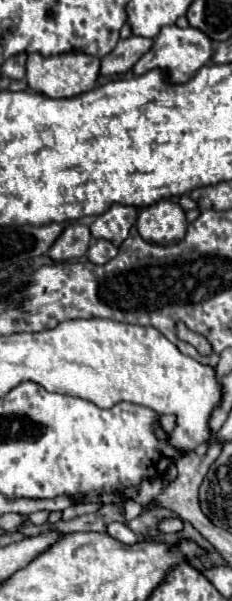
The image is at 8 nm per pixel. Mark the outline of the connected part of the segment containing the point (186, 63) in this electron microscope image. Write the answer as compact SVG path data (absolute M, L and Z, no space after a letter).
M165 26L161 28L159 36L153 40L153 46L149 48L149 52L145 52L137 64L133 66L135 74L145 74L153 68L163 70L163 74L167 76L167 80L171 84L183 84L189 78L193 78L193 74L203 68L207 62L211 60L211 42L209 38L205 38L205 34L201 34L201 30L193 30L189 28L177 28L177 26Z

